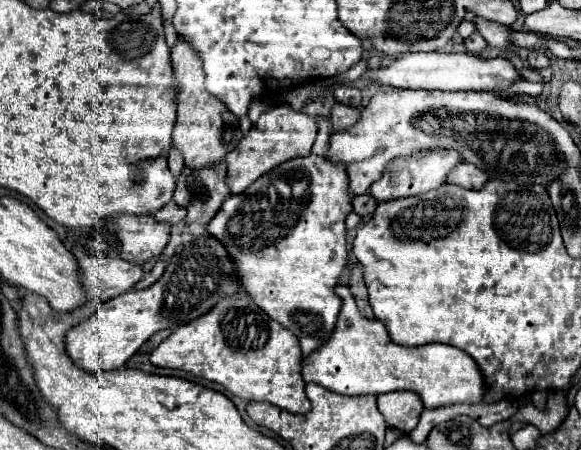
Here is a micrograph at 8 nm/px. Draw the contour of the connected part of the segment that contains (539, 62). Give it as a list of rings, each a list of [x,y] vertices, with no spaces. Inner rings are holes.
[[[531,51],[527,55],[527,63],[533,69],[543,69],[543,67],[549,67],[549,57],[543,51]]]

